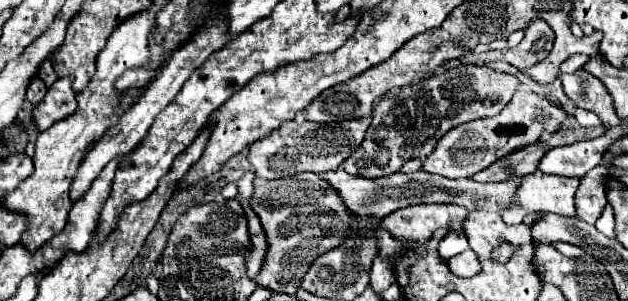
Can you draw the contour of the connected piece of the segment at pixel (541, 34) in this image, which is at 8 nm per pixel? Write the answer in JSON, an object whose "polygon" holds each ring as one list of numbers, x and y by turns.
{"polygon":[[536,19,534,23,530,23,530,27,526,29,524,39,520,41,520,45,506,49,506,51,484,51,484,53,468,53,464,55,460,61,462,63,492,63,492,61,506,61,512,67,526,71,528,67,540,63,542,59,548,57,550,49,554,43,554,33,548,27,546,21]]}

